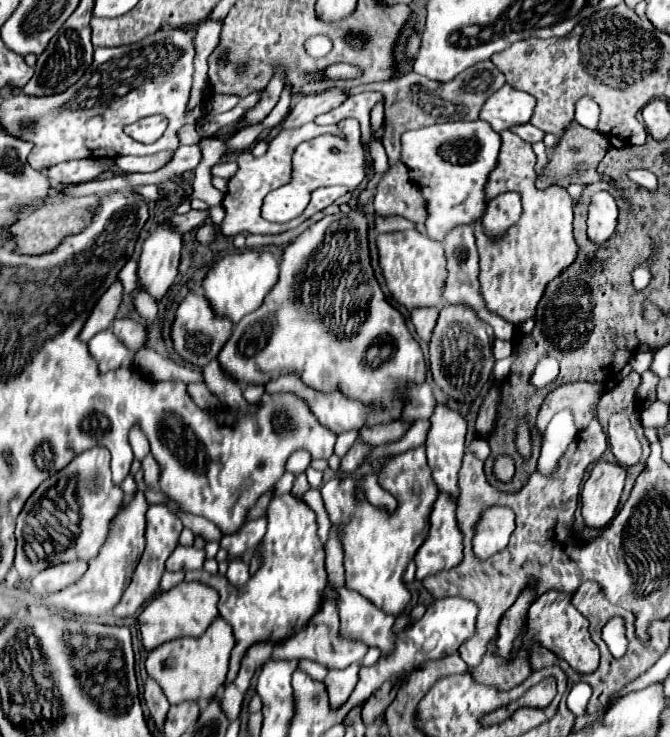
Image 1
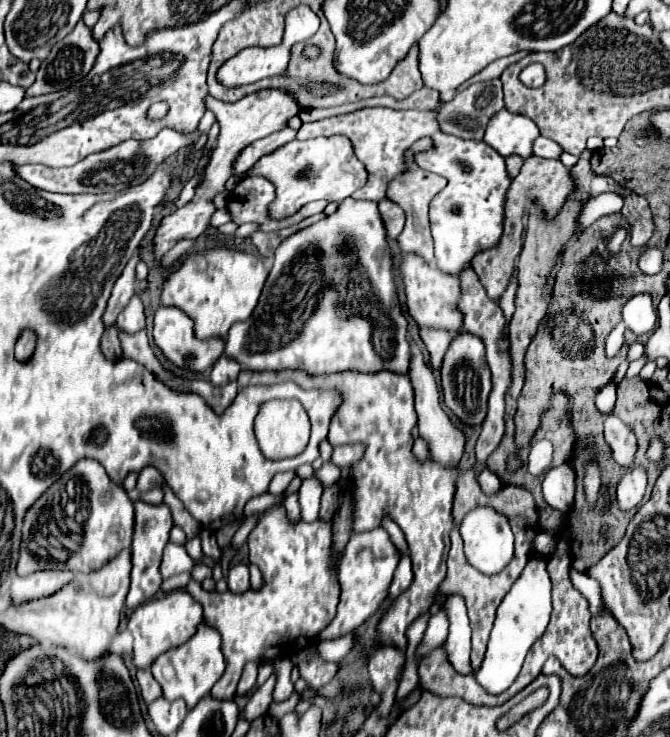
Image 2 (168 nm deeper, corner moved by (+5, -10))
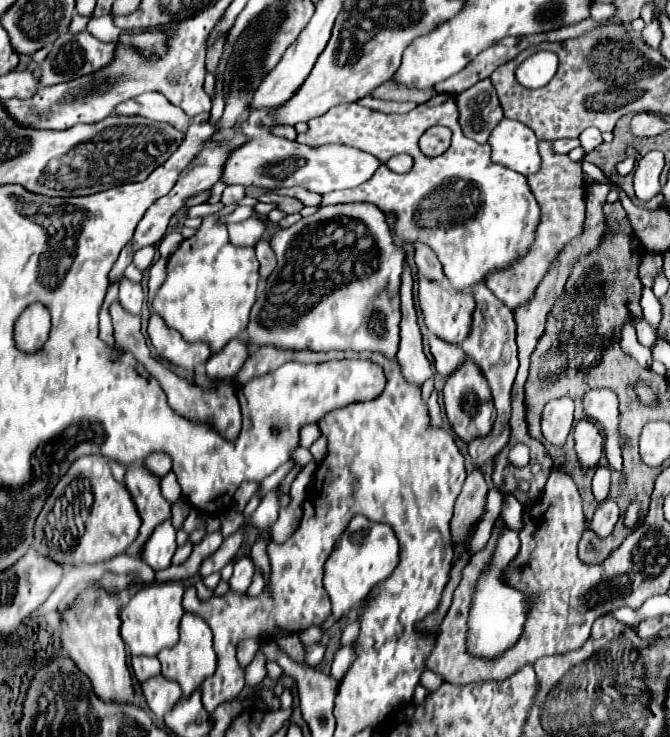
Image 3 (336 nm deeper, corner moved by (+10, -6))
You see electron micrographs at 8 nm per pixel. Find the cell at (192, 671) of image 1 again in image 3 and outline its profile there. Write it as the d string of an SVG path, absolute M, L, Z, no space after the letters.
M185 612L185 616L181 618L181 640L173 646L173 648L163 648L159 652L159 660L161 660L161 674L165 674L165 678L179 682L183 694L191 694L195 688L201 686L201 682L205 678L209 678L217 666L215 660L215 652L213 652L213 642L211 642L211 628L205 624L203 618Z

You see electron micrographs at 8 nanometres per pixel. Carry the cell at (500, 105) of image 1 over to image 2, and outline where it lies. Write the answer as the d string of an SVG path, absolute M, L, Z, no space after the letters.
M502 108L490 118L484 132L484 142L502 156L520 154L522 158L528 158L532 154L532 142L538 134L538 126L534 126L530 118Z

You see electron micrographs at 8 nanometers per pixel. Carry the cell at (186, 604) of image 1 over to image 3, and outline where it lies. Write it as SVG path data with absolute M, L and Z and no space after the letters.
M165 582L165 584L151 584L135 592L127 606L121 608L121 638L129 646L131 654L145 654L157 656L159 650L175 646L179 638L179 620L185 614L181 606L183 586L179 582Z

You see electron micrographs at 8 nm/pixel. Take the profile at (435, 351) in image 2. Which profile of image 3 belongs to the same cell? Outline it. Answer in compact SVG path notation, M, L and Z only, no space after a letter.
M429 336L429 346L435 358L435 368L445 378L449 378L465 362L465 352L461 350L461 346L449 346L449 342L441 342L433 336Z

